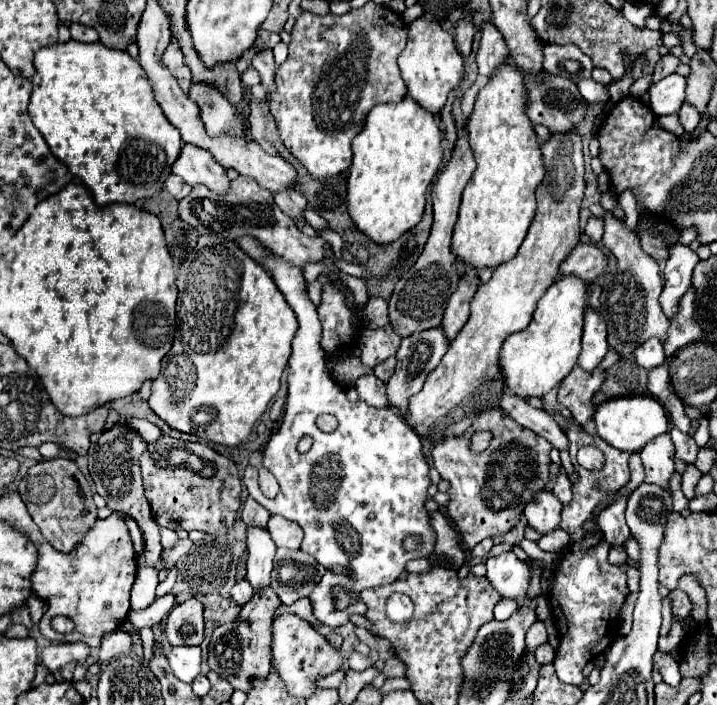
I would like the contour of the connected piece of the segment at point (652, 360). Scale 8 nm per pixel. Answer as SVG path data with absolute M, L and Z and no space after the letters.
M657 338L645 340L645 344L641 344L641 348L637 348L637 352L633 352L633 354L637 358L637 364L647 370L661 366L665 362L663 346L661 346L661 340L657 340Z

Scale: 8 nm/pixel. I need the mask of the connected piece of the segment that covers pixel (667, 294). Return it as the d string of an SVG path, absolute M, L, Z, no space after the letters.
M671 246L671 256L665 266L665 288L659 300L667 318L671 318L677 312L677 302L687 292L697 262L699 258L689 246Z

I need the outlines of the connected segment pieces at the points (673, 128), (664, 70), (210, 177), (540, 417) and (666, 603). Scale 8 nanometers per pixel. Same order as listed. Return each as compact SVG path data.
M677 114L663 116L663 118L659 118L659 122L661 122L661 128L667 128L667 130L673 132L675 136L683 136L683 134L685 134L685 130L683 130L683 126L681 126Z
M667 54L667 56L661 56L661 60L657 62L655 66L655 72L653 72L653 82L665 78L669 72L675 72L675 68L679 66L679 58L673 56L673 54Z
M185 144L181 150L179 160L173 164L173 174L181 176L189 186L203 184L209 190L221 194L229 190L229 178L227 172L217 160L213 160L213 154L193 146Z
M503 394L501 400L497 402L497 406L503 410L503 414L511 416L523 428L529 428L535 434L547 438L557 450L567 450L567 436L565 436L563 428L555 422L553 414L549 414L545 410L537 410L537 408L525 404L525 400L511 396L511 394Z
M666 596L662 600L662 625L660 629L660 636L667 636L672 625L672 606L670 596Z

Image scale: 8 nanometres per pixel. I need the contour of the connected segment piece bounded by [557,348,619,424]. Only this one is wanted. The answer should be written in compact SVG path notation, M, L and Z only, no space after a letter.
M609 348L605 358L601 360L599 368L595 368L593 372L585 372L585 370L581 370L581 366L577 366L561 382L557 400L559 400L559 404L563 404L571 412L571 416L577 424L585 424L587 420L593 418L595 406L593 406L591 398L601 388L607 368L611 364L615 364L617 360L619 360L619 354Z

